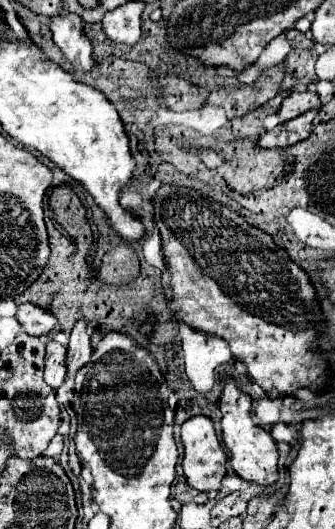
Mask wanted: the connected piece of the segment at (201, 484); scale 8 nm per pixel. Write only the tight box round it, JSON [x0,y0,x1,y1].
[181,416,227,492]

